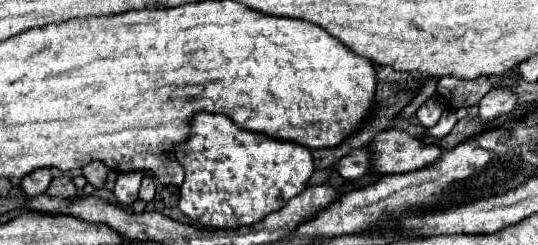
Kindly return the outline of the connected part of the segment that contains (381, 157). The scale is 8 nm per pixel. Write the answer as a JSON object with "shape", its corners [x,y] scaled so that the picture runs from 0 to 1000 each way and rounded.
{"shape":[[[721,527],[703,543],[691,584],[703,608],[703,673],[695,673],[695,706],[758,706],[777,698],[810,665],[822,633],[822,600],[784,584],[758,543],[740,527]]]}

